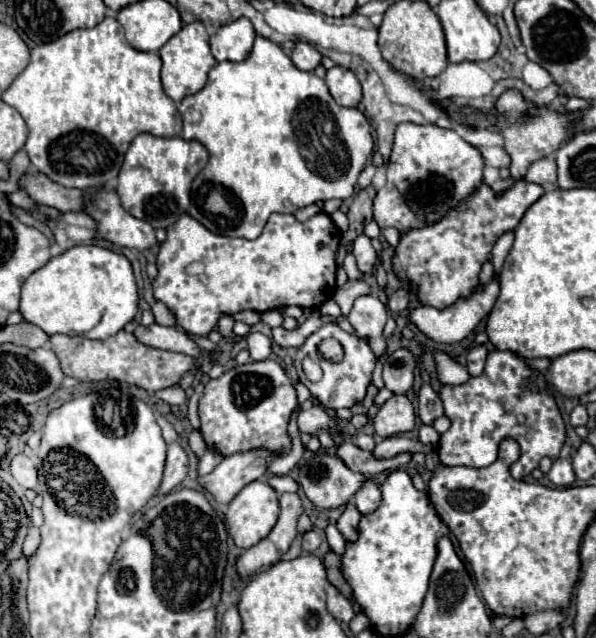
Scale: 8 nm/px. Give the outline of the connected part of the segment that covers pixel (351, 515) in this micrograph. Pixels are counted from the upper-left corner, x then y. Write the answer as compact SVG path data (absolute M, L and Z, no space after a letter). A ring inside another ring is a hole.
M349 501L345 505L345 511L341 513L341 517L337 521L337 529L343 533L345 539L349 539L349 541L355 541L357 539L357 523L359 523L359 517L361 517L361 513L353 505L353 501Z

